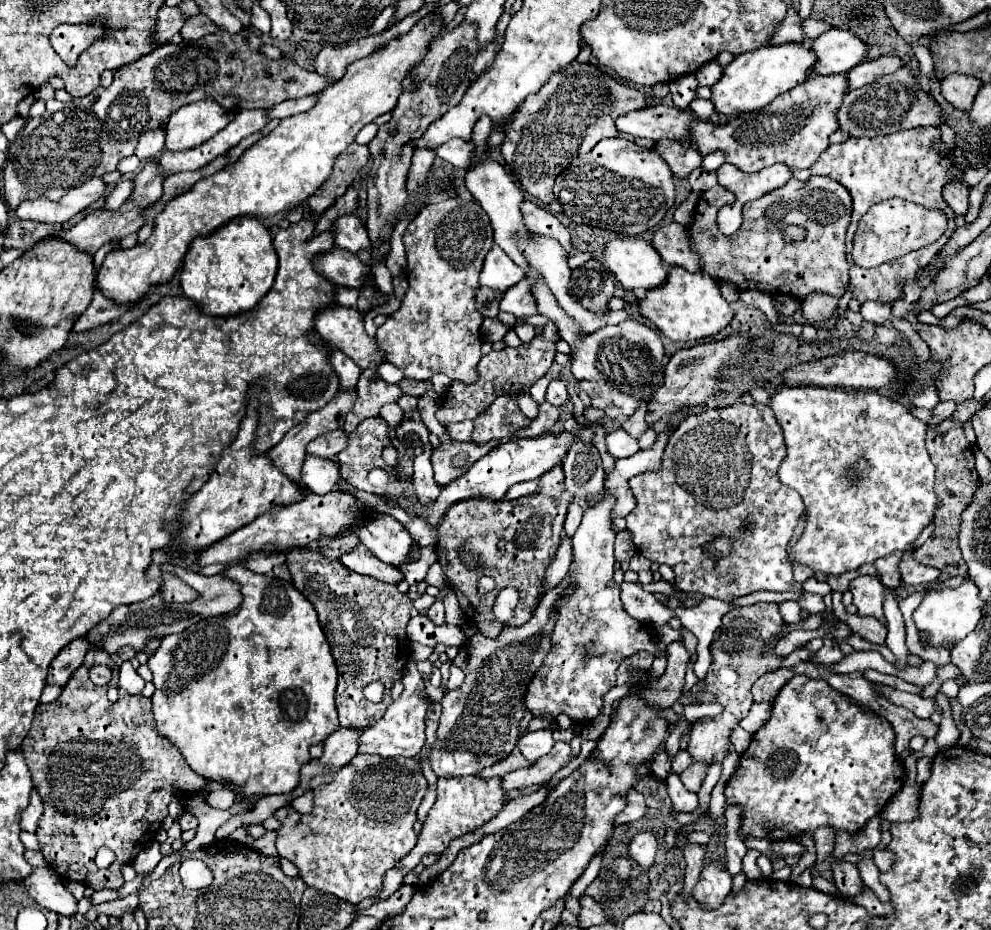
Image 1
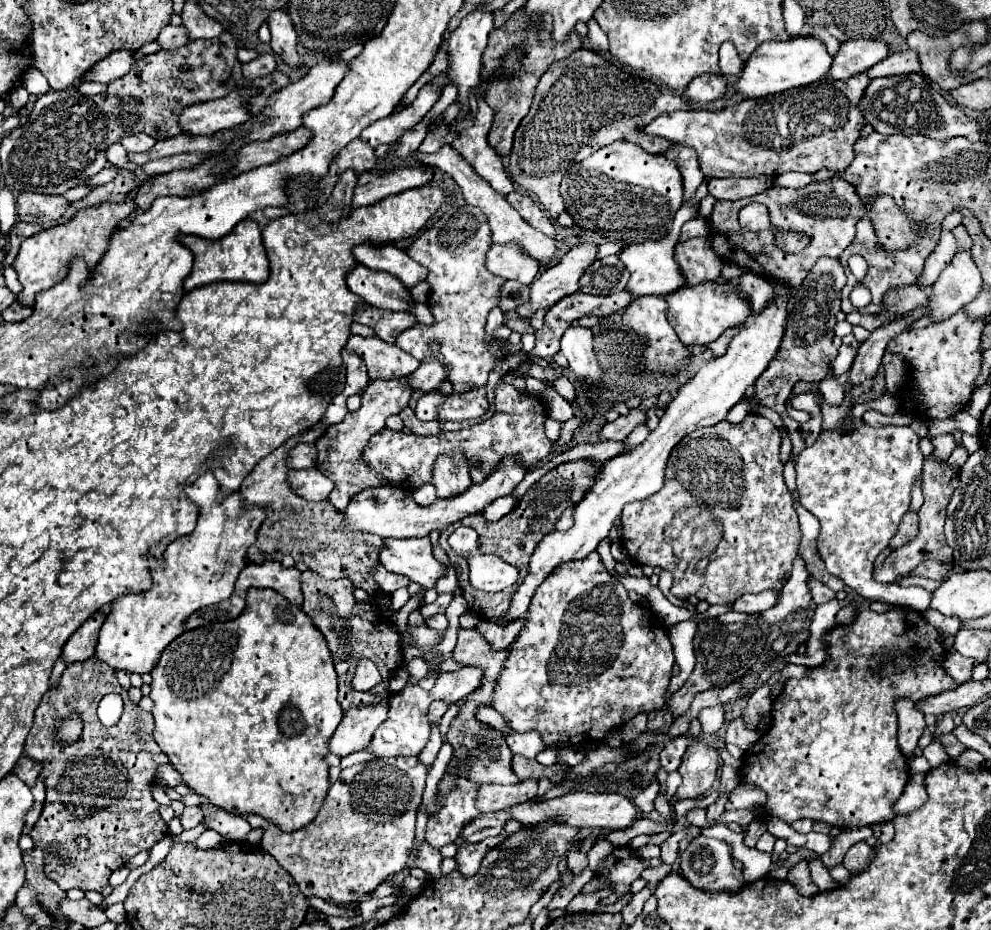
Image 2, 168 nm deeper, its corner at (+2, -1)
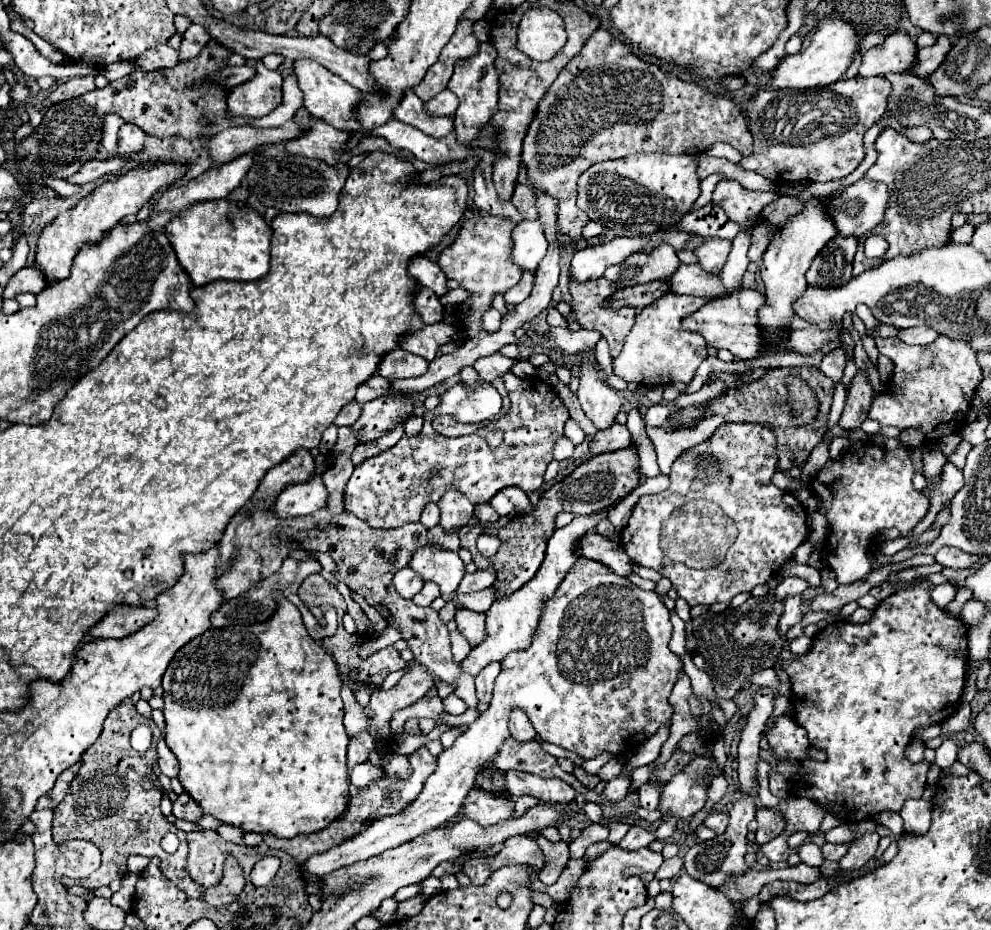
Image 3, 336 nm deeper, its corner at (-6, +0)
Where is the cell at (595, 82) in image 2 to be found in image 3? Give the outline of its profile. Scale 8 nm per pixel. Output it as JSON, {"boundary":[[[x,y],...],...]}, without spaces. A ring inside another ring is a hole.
{"boundary":[[[599,28],[585,42],[583,50],[559,72],[559,78],[551,84],[539,102],[537,114],[523,140],[523,164],[533,188],[553,196],[557,200],[557,222],[563,234],[581,238],[581,228],[589,222],[587,214],[575,206],[577,178],[595,162],[629,156],[635,152],[663,152],[663,154],[697,154],[705,152],[715,142],[729,142],[743,156],[751,154],[751,132],[745,118],[731,100],[709,94],[695,82],[683,82],[677,76],[663,72],[655,64],[647,64],[637,58],[629,44],[623,44],[607,30]]]}

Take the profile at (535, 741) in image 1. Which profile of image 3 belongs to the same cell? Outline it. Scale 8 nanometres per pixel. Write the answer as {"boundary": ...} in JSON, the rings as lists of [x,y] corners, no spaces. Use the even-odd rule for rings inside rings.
{"boundary":[[[513,710],[511,712],[509,730],[511,730],[511,736],[519,742],[531,742],[531,740],[537,738],[537,732],[535,732],[533,724],[529,722],[529,718],[525,716],[523,710]]]}

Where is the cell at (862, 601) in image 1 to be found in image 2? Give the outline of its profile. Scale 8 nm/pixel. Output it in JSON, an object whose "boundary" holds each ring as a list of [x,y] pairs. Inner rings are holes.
{"boundary":[[[859,595],[853,599],[853,605],[857,607],[857,619],[851,625],[835,625],[823,635],[827,661],[813,667],[805,677],[785,683],[781,695],[773,701],[771,729],[743,755],[741,783],[755,785],[769,797],[763,807],[763,819],[771,815],[787,823],[813,819],[841,829],[891,821],[895,817],[893,805],[909,781],[907,759],[897,747],[895,701],[905,697],[921,701],[957,687],[943,669],[943,659],[949,651],[937,629],[919,611],[893,607],[885,613],[875,613],[869,609],[869,601]]]}

